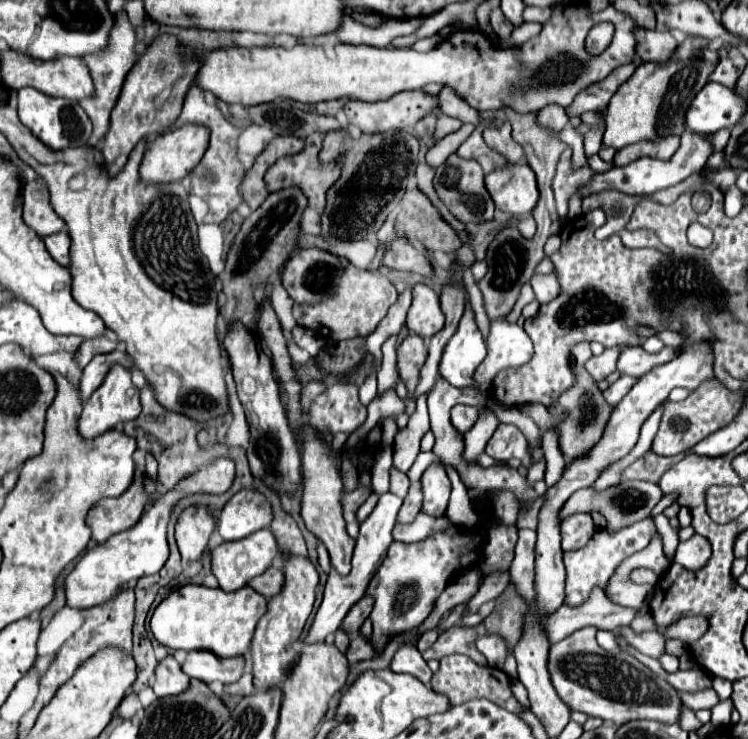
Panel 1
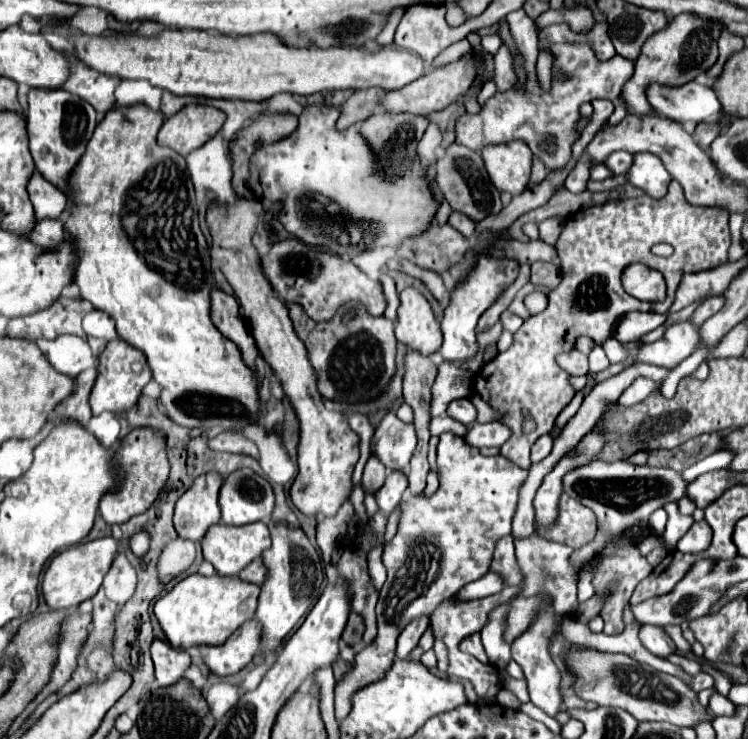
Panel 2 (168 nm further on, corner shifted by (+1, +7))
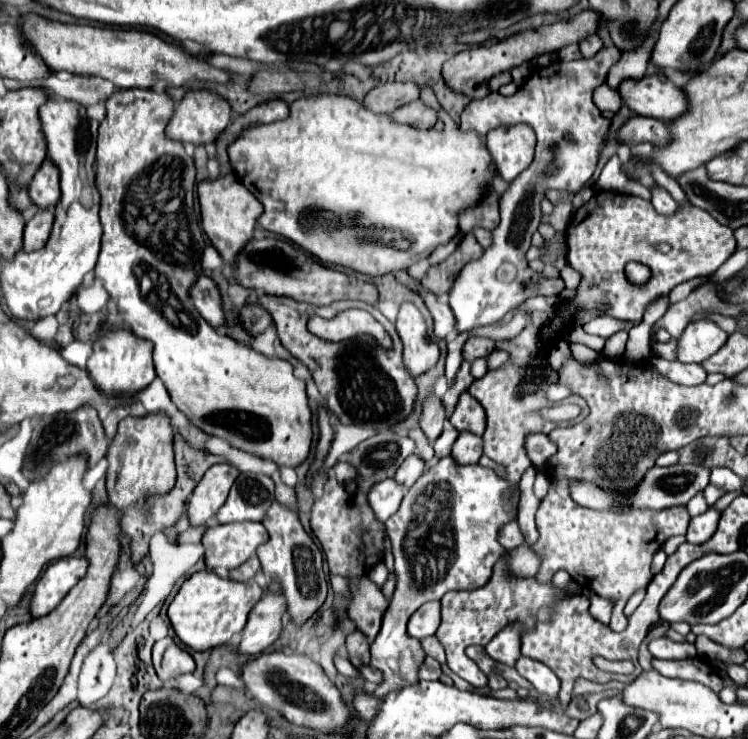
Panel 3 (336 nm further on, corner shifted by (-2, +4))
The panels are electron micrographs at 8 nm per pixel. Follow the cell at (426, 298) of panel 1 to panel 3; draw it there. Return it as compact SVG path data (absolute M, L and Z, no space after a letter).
M403 303L397 315L397 333L405 345L403 363L411 377L419 377L429 371L439 359L439 347L429 341L427 327L413 303Z

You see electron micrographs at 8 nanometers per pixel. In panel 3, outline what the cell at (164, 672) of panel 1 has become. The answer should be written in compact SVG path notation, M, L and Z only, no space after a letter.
M165 637L153 645L153 665L161 681L173 679L181 673L195 671L193 657L183 647L179 647L171 637Z

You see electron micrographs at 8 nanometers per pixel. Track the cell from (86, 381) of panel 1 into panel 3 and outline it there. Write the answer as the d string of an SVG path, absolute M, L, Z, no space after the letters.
M81 407L73 413L61 413L55 417L41 417L37 427L33 429L25 461L23 461L23 475L27 481L41 481L49 473L49 469L65 459L85 455L87 467L95 467L107 453L107 437L103 433L101 421L93 407Z

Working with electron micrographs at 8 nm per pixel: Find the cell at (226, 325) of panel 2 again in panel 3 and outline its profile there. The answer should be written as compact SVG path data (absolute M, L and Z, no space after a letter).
M199 275L199 279L189 289L189 297L191 297L195 309L201 313L201 317L213 329L225 327L225 313L221 309L221 295L219 295L217 285L209 277Z

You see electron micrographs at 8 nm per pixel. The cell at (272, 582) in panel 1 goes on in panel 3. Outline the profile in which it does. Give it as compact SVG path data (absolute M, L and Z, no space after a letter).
M253 555L249 561L245 561L241 567L235 567L229 571L229 579L235 581L249 581L259 571L259 559Z

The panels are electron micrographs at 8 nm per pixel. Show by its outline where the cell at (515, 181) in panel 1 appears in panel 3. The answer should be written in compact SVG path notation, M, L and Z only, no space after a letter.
M527 123L495 127L487 133L487 149L499 175L509 183L533 161L535 133Z

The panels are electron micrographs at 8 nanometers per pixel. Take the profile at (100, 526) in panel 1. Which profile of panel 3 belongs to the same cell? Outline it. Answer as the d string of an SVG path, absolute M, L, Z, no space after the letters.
M151 413L145 417L125 417L107 451L107 493L109 503L125 511L143 495L165 493L175 483L173 463L173 427L167 413Z

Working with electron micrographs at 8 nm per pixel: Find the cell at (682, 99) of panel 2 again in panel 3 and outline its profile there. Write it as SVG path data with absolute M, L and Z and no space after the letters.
M649 73L643 79L623 79L617 93L623 103L641 117L669 121L687 111L683 89L671 83L665 73Z

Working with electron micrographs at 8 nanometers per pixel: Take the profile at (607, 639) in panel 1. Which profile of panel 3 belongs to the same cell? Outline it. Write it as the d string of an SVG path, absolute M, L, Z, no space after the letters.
M591 595L591 615L595 617L595 619L599 619L601 623L609 623L609 619L611 619L611 611L613 611L613 607L611 607L613 603L611 603L611 599L601 599L599 595Z

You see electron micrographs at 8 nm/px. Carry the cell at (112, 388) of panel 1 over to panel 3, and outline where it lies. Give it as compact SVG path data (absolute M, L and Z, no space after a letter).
M109 329L99 333L93 339L93 353L87 361L87 371L95 385L107 393L107 395L133 395L141 389L145 389L155 379L155 367L153 367L153 345L137 335L133 335L131 329Z

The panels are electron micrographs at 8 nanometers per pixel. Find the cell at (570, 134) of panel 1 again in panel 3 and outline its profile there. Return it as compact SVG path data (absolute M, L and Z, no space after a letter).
M617 155L601 171L601 175L597 179L597 185L599 185L601 191L607 189L607 191L619 191L619 193L633 193L637 197L643 197L643 199L651 201L651 191L647 187L627 179L627 175L621 169L621 161L619 161Z

